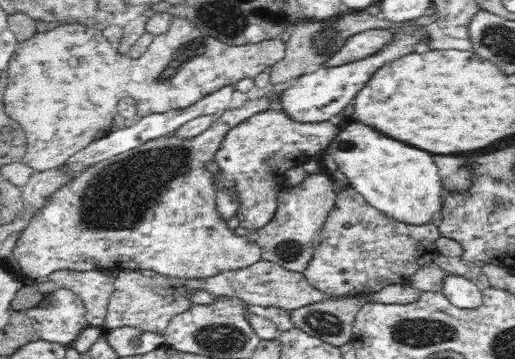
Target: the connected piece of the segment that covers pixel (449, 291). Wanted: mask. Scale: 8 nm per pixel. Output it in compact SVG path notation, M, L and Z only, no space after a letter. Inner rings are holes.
M451 273L445 278L441 292L459 308L474 309L483 302L483 292L471 280Z

